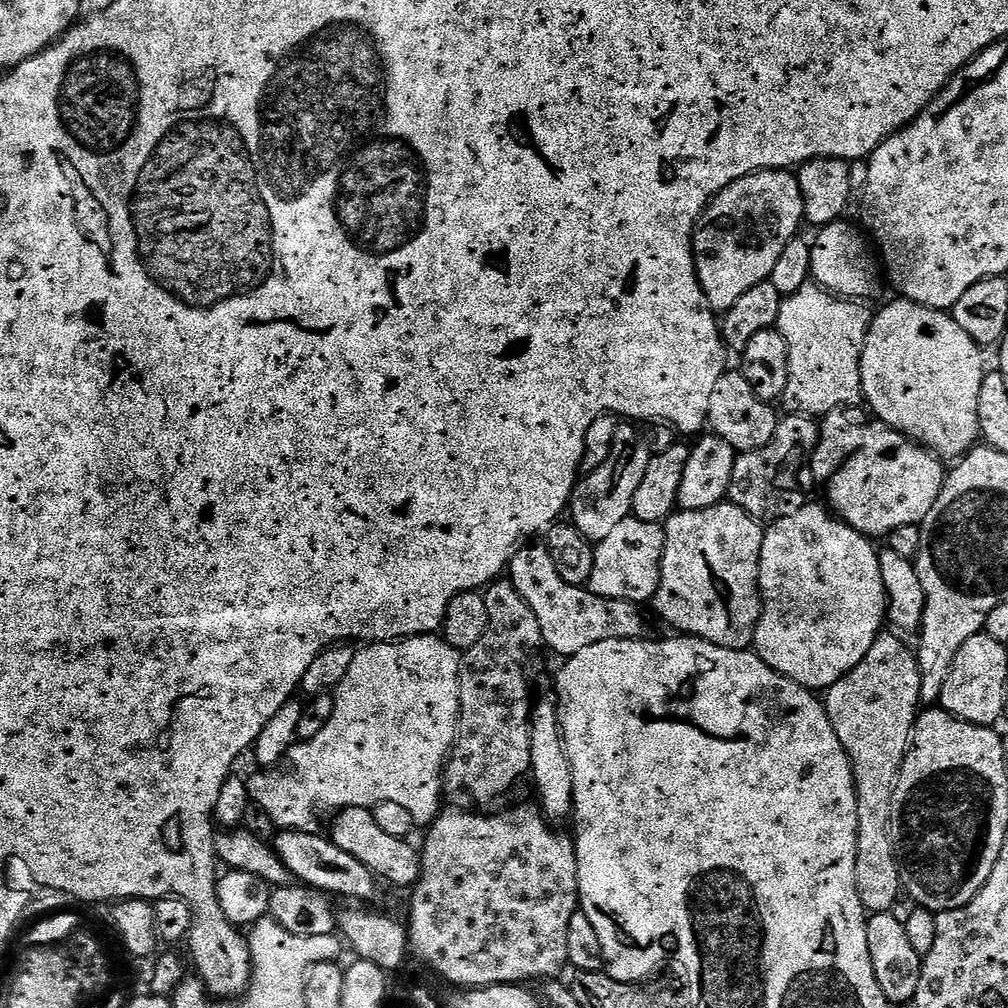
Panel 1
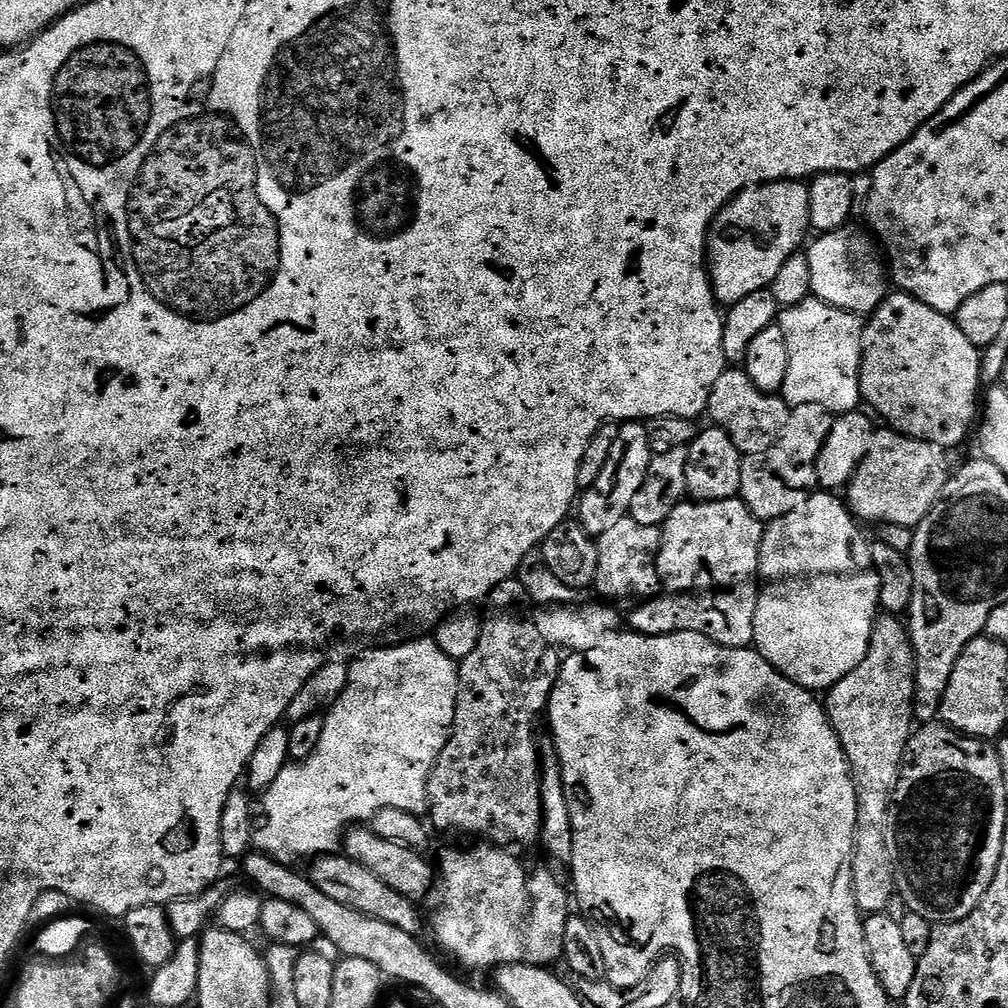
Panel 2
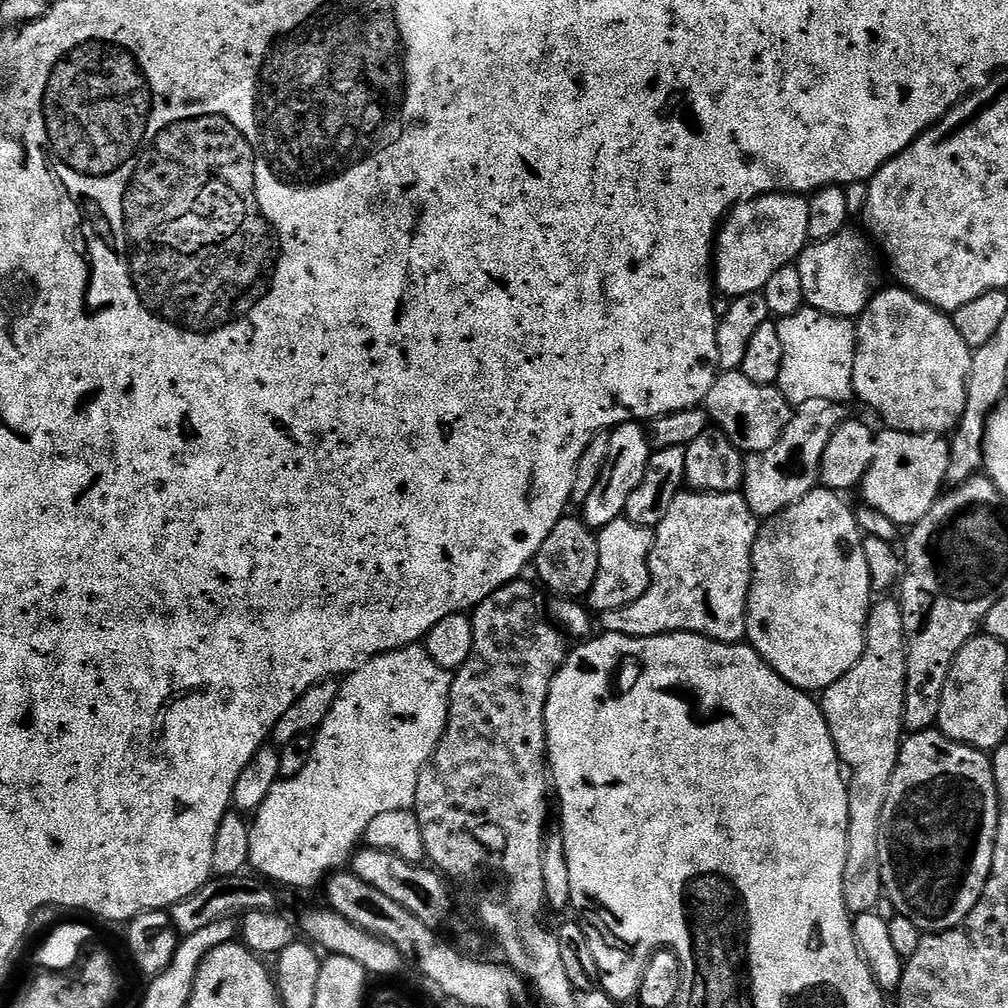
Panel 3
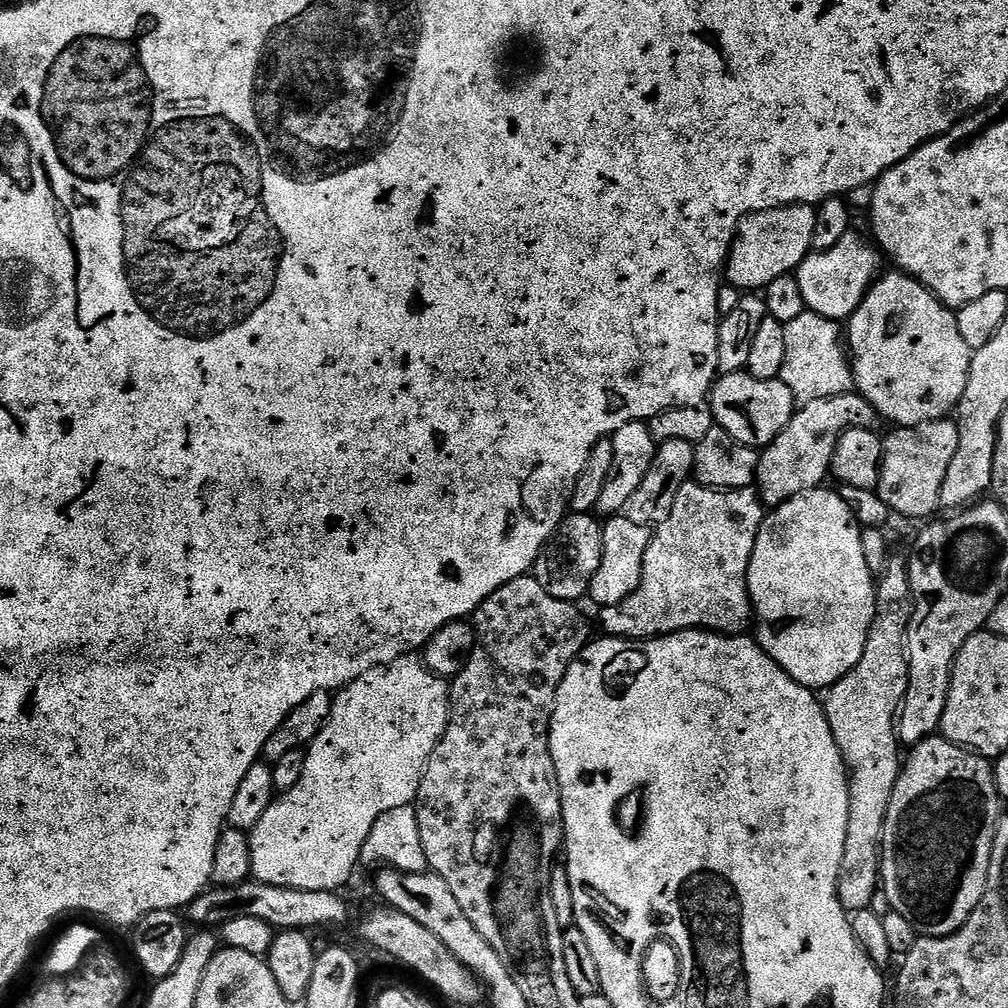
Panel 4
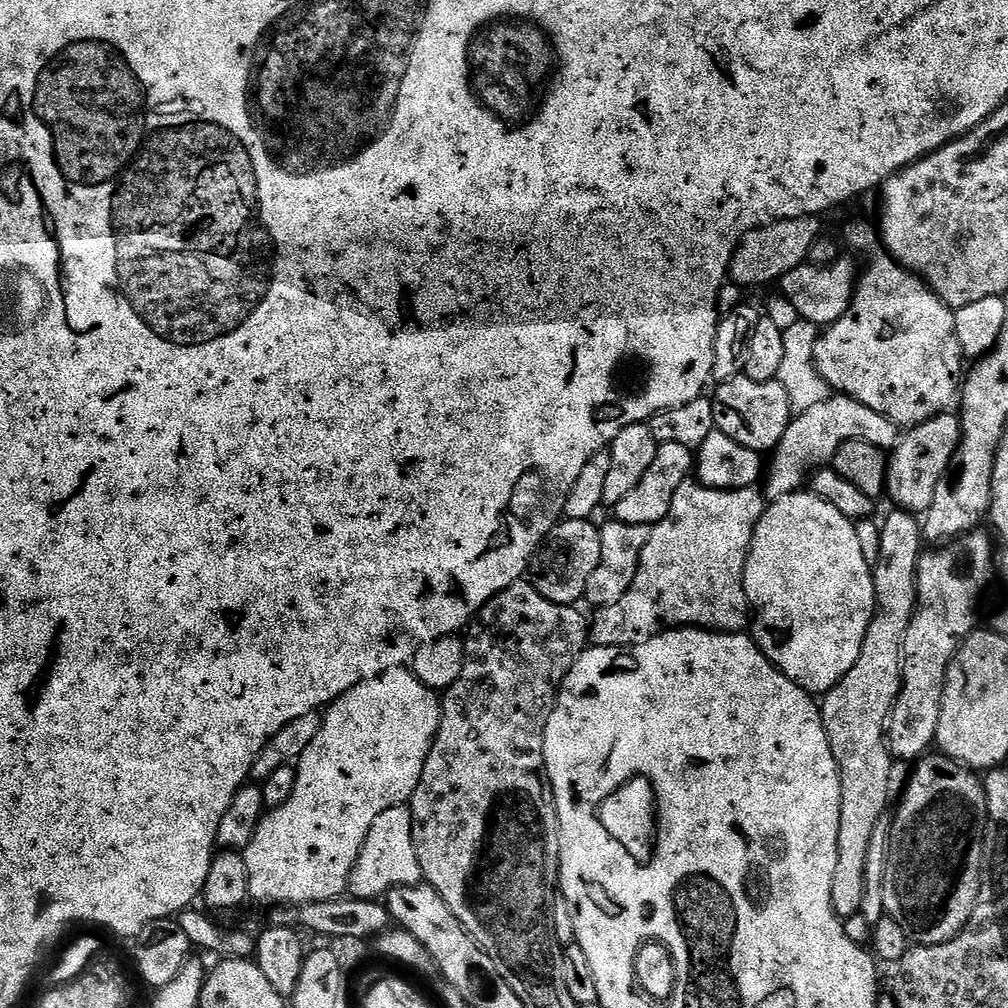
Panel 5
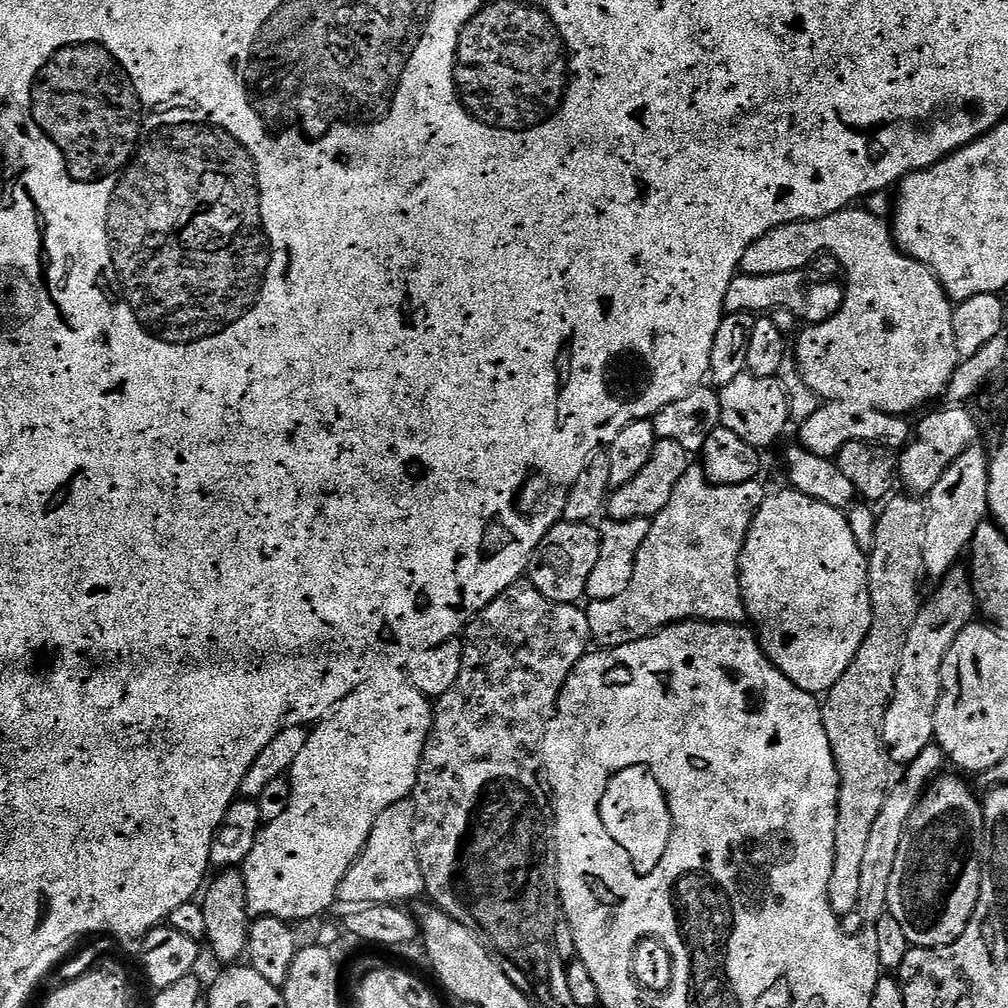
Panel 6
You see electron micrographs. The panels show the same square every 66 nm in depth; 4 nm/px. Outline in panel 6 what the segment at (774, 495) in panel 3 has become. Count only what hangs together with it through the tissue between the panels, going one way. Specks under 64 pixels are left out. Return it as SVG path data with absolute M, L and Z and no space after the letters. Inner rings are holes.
M830 400L821 403L810 418L806 418L799 425L800 440L803 447L808 448L819 456L839 457L842 446L846 442L866 442L877 444L889 450L903 450L908 447L914 436L914 428L902 416L886 414L882 410L874 410L870 406L858 406L858 402L842 402Z

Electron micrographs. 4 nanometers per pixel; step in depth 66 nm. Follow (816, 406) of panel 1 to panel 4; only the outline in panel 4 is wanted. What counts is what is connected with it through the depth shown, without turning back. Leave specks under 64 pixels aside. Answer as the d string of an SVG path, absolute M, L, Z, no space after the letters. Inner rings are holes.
M806 310L794 318L794 322L784 325L784 345L786 362L782 362L779 379L783 380L797 401L840 396L853 387L850 360L842 343L842 328L837 321L827 320Z

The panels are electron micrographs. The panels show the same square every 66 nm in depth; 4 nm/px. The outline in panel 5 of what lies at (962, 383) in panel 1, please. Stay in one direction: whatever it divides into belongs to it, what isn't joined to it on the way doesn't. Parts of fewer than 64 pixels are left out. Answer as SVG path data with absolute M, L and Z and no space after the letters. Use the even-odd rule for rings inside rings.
M887 254L879 255L869 262L868 269L865 272L863 269L859 273L856 281L856 293L852 295L852 304L848 307L847 316L843 320L827 325L823 329L822 334L817 335L816 345L814 346L815 366L833 393L854 398L858 402L862 402L862 406L870 406L870 410L878 410L878 414L886 414L886 418L890 418L895 424L915 426L926 422L930 418L942 415L942 413L949 411L957 403L958 393L962 387L962 377L966 372L966 357L963 350L958 346L958 338L954 330L953 309L949 308L947 304L942 303L920 277L903 268L891 256Z

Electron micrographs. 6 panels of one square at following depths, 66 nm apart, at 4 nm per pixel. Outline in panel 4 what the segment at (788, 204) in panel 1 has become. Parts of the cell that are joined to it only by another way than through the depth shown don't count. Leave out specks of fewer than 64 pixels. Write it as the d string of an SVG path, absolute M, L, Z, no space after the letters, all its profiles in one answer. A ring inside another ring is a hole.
M791 204L785 208L752 212L740 221L736 236L732 239L726 265L727 283L741 290L756 290L756 287L759 289L774 282L774 278L789 275L794 268L792 252L812 252L813 223L814 208L811 204Z

